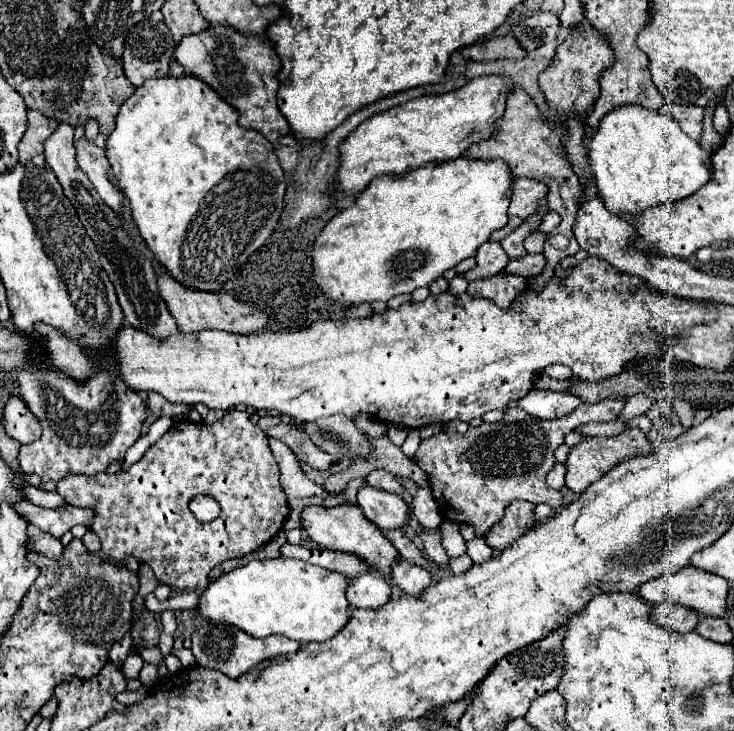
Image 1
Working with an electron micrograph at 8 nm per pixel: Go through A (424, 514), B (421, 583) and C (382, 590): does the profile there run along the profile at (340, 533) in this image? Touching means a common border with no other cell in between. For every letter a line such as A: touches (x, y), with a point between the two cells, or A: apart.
A: apart
B: touches (392, 566)
C: touches (380, 574)

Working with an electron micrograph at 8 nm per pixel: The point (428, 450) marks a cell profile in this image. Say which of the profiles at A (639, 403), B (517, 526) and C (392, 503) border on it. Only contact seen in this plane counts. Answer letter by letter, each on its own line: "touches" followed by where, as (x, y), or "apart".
A: touches (620, 409)
B: touches (506, 508)
C: apart

